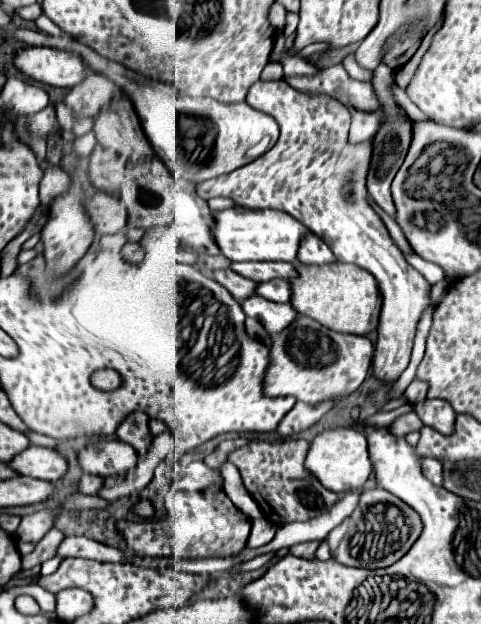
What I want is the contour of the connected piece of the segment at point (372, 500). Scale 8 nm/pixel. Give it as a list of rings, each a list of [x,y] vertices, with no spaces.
[[[375,487],[371,491],[361,493],[353,515],[349,515],[349,519],[345,519],[327,535],[327,543],[331,547],[331,557],[343,565],[381,569],[401,559],[401,555],[405,555],[405,551],[409,551],[409,547],[415,543],[419,533],[419,515],[395,495],[387,493],[381,487]]]

